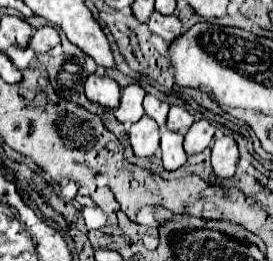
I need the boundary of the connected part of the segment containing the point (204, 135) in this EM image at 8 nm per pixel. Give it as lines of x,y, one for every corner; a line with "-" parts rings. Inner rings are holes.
205,119
195,121
189,127
189,131
185,133
185,153
187,155
201,153
205,147
209,147
213,133
215,133
215,127
209,121
205,121

